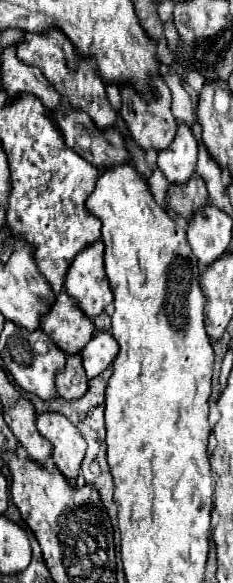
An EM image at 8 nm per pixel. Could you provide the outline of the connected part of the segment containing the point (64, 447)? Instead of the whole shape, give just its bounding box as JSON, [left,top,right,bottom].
[37,412,87,478]

